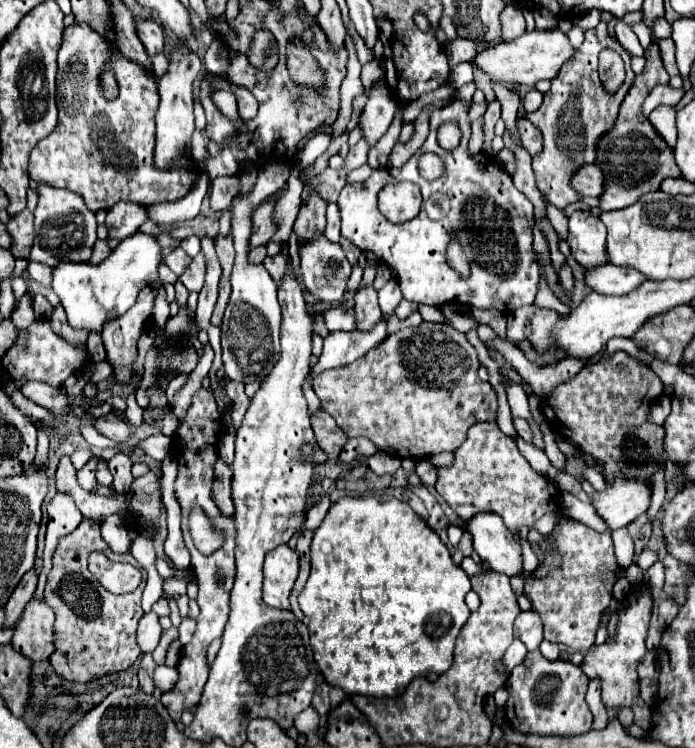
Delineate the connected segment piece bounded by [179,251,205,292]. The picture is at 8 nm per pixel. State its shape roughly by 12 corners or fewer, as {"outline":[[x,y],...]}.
{"outline":[[202,251],[179,280],[187,290],[201,290],[205,282]]}

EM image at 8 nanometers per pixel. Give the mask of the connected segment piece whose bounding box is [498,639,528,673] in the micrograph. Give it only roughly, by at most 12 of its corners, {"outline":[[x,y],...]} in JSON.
{"outline":[[519,640],[505,652],[499,670],[511,672],[528,653]]}

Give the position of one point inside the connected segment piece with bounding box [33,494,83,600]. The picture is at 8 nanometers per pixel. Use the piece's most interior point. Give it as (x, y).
(64, 517)

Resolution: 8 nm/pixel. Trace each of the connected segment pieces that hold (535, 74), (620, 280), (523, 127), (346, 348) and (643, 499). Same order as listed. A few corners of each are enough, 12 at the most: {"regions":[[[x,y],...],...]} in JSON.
{"regions":[[[555,28],[477,54],[499,84],[533,88],[575,54]],[[613,264],[585,268],[585,286],[597,294],[625,294],[645,280]],[[519,118],[517,128],[523,148],[535,156],[543,136],[529,118]],[[387,318],[371,332],[331,332],[310,380],[345,366],[385,340]],[[617,476],[591,502],[611,530],[649,508],[641,480]]]}

